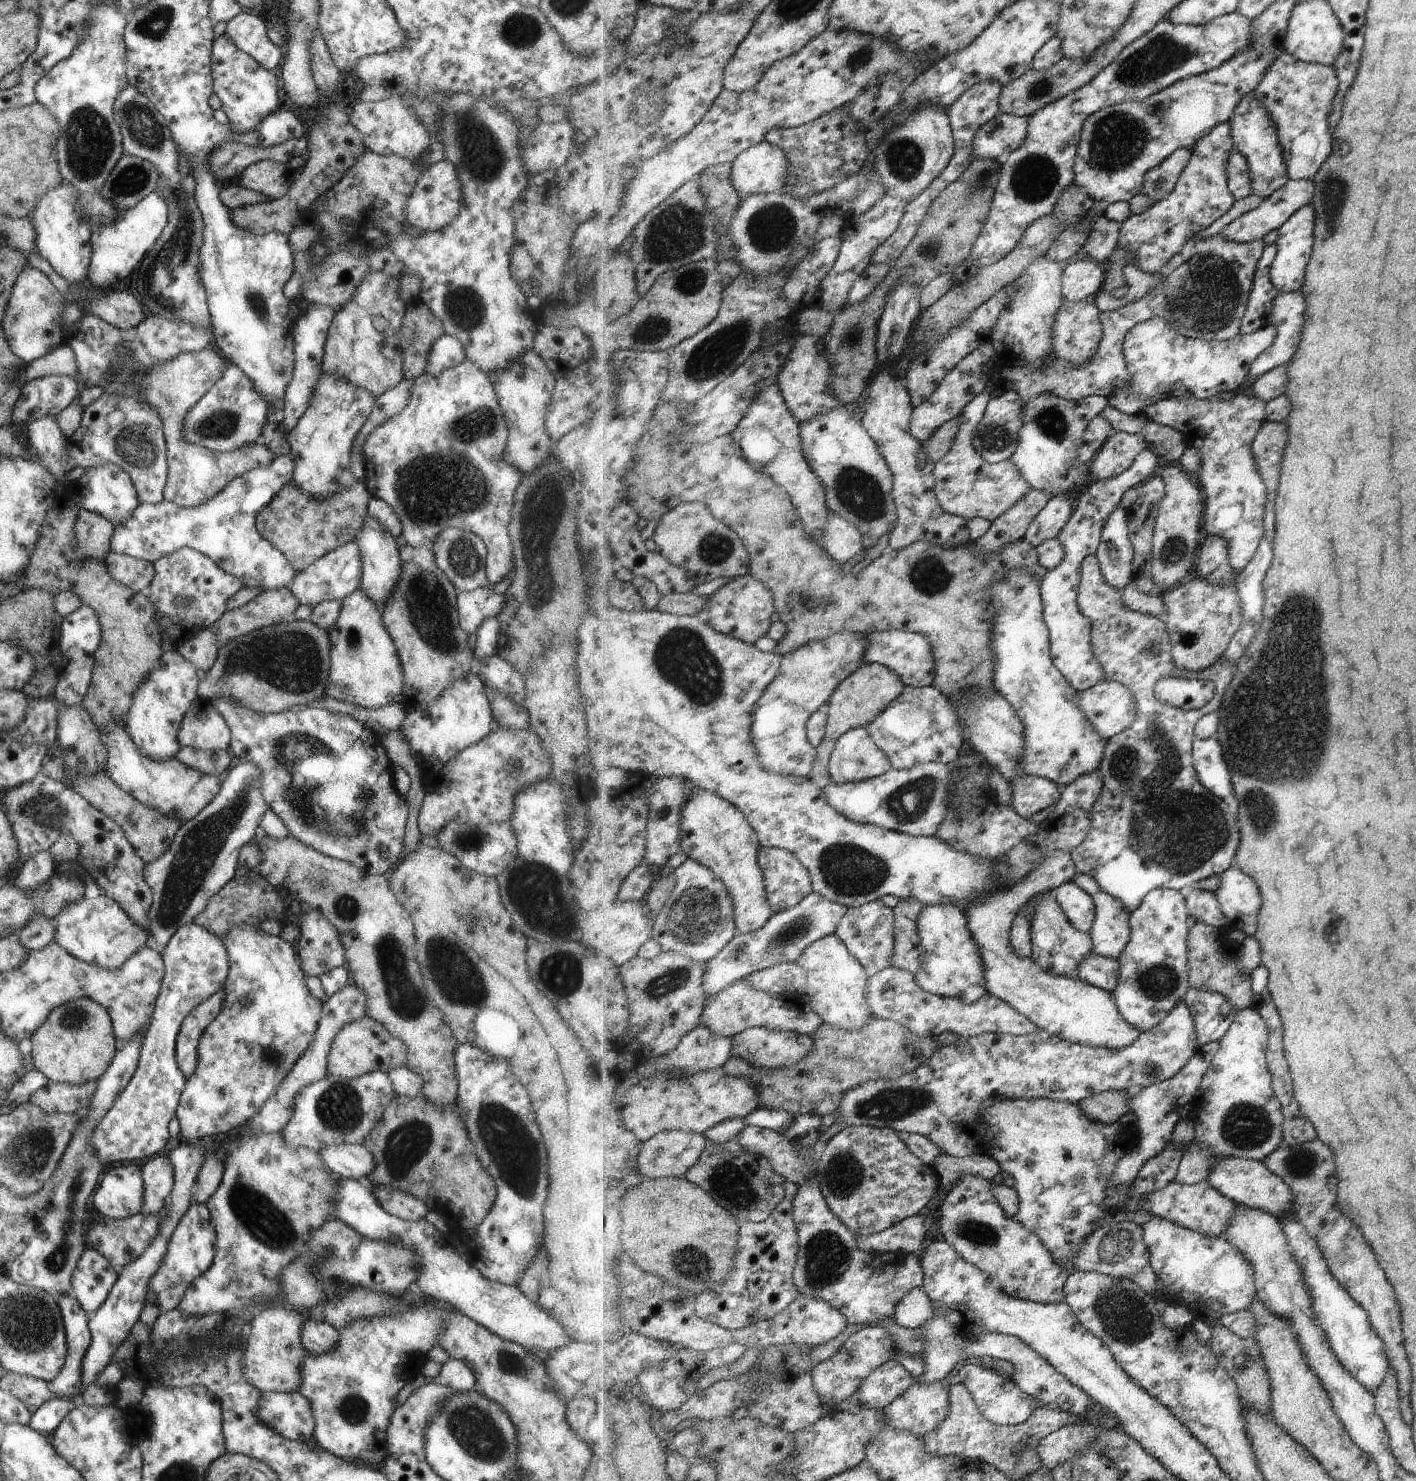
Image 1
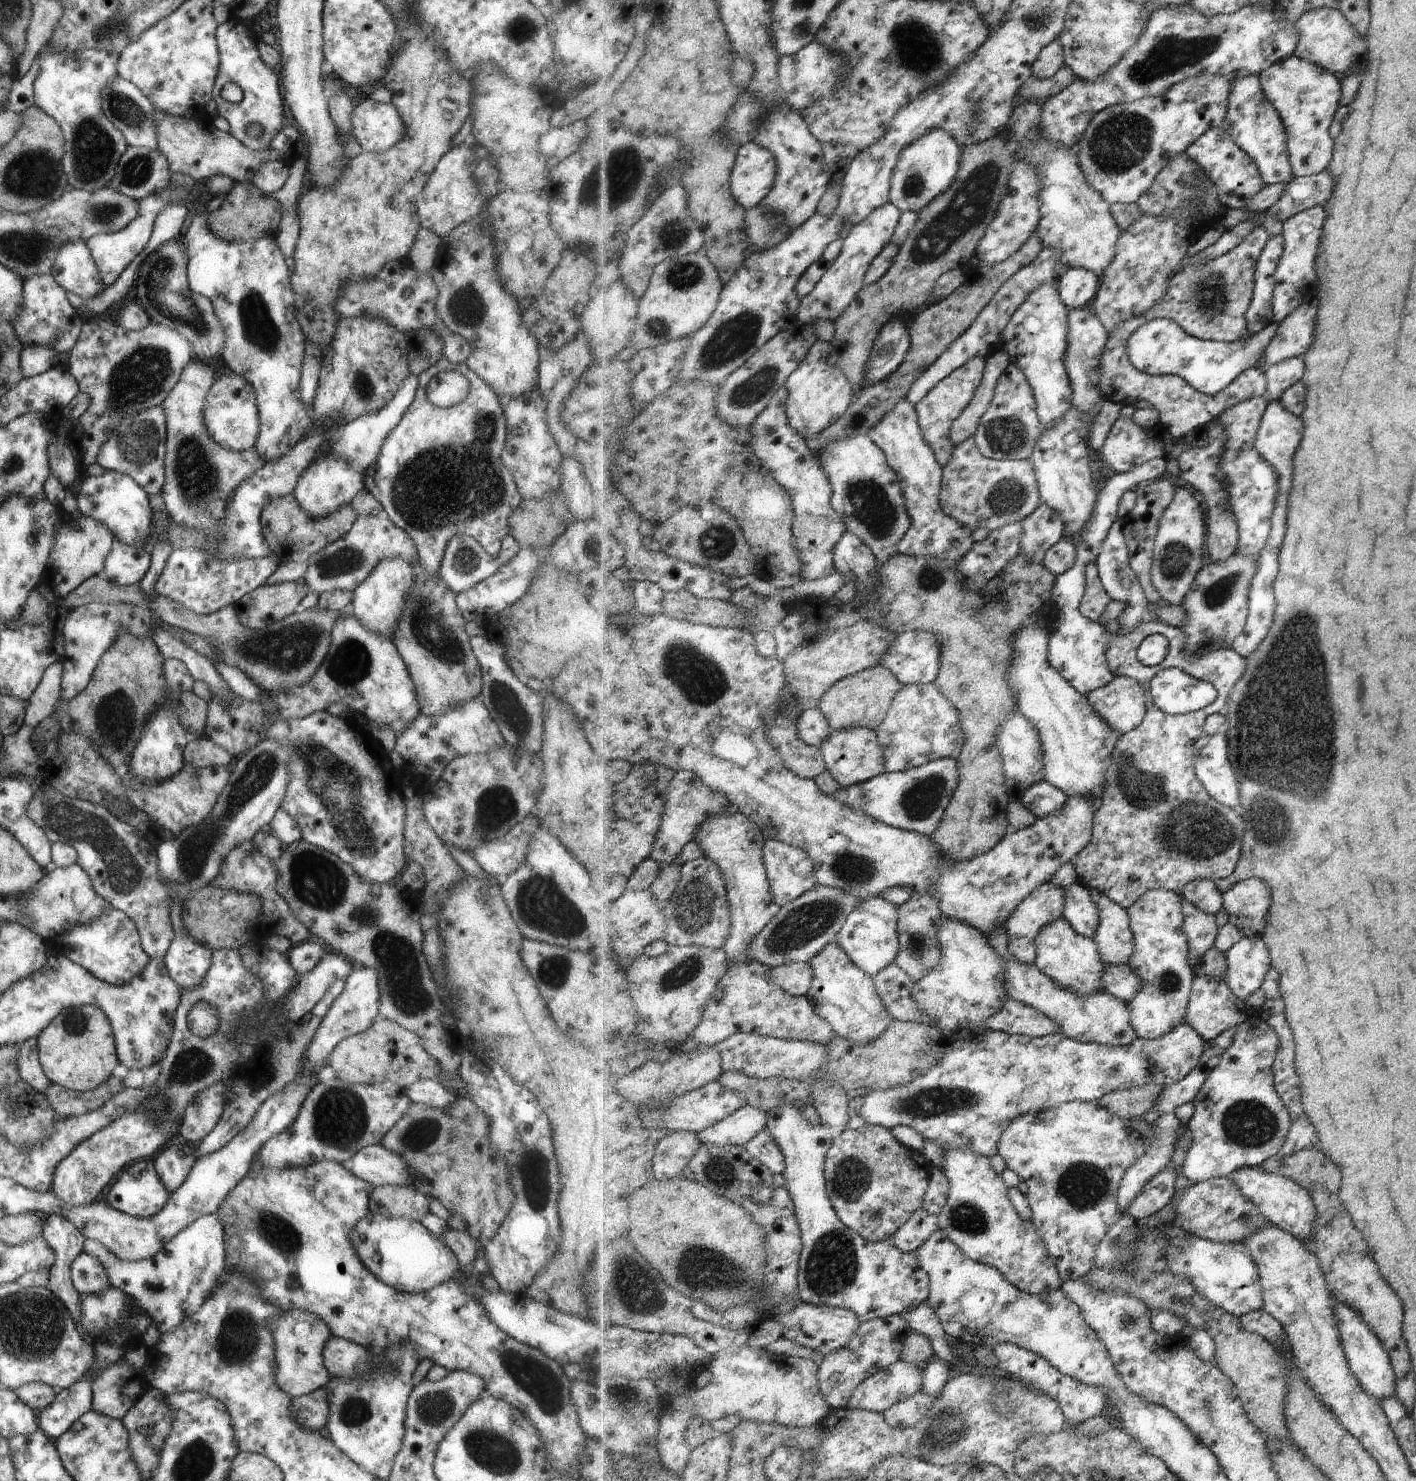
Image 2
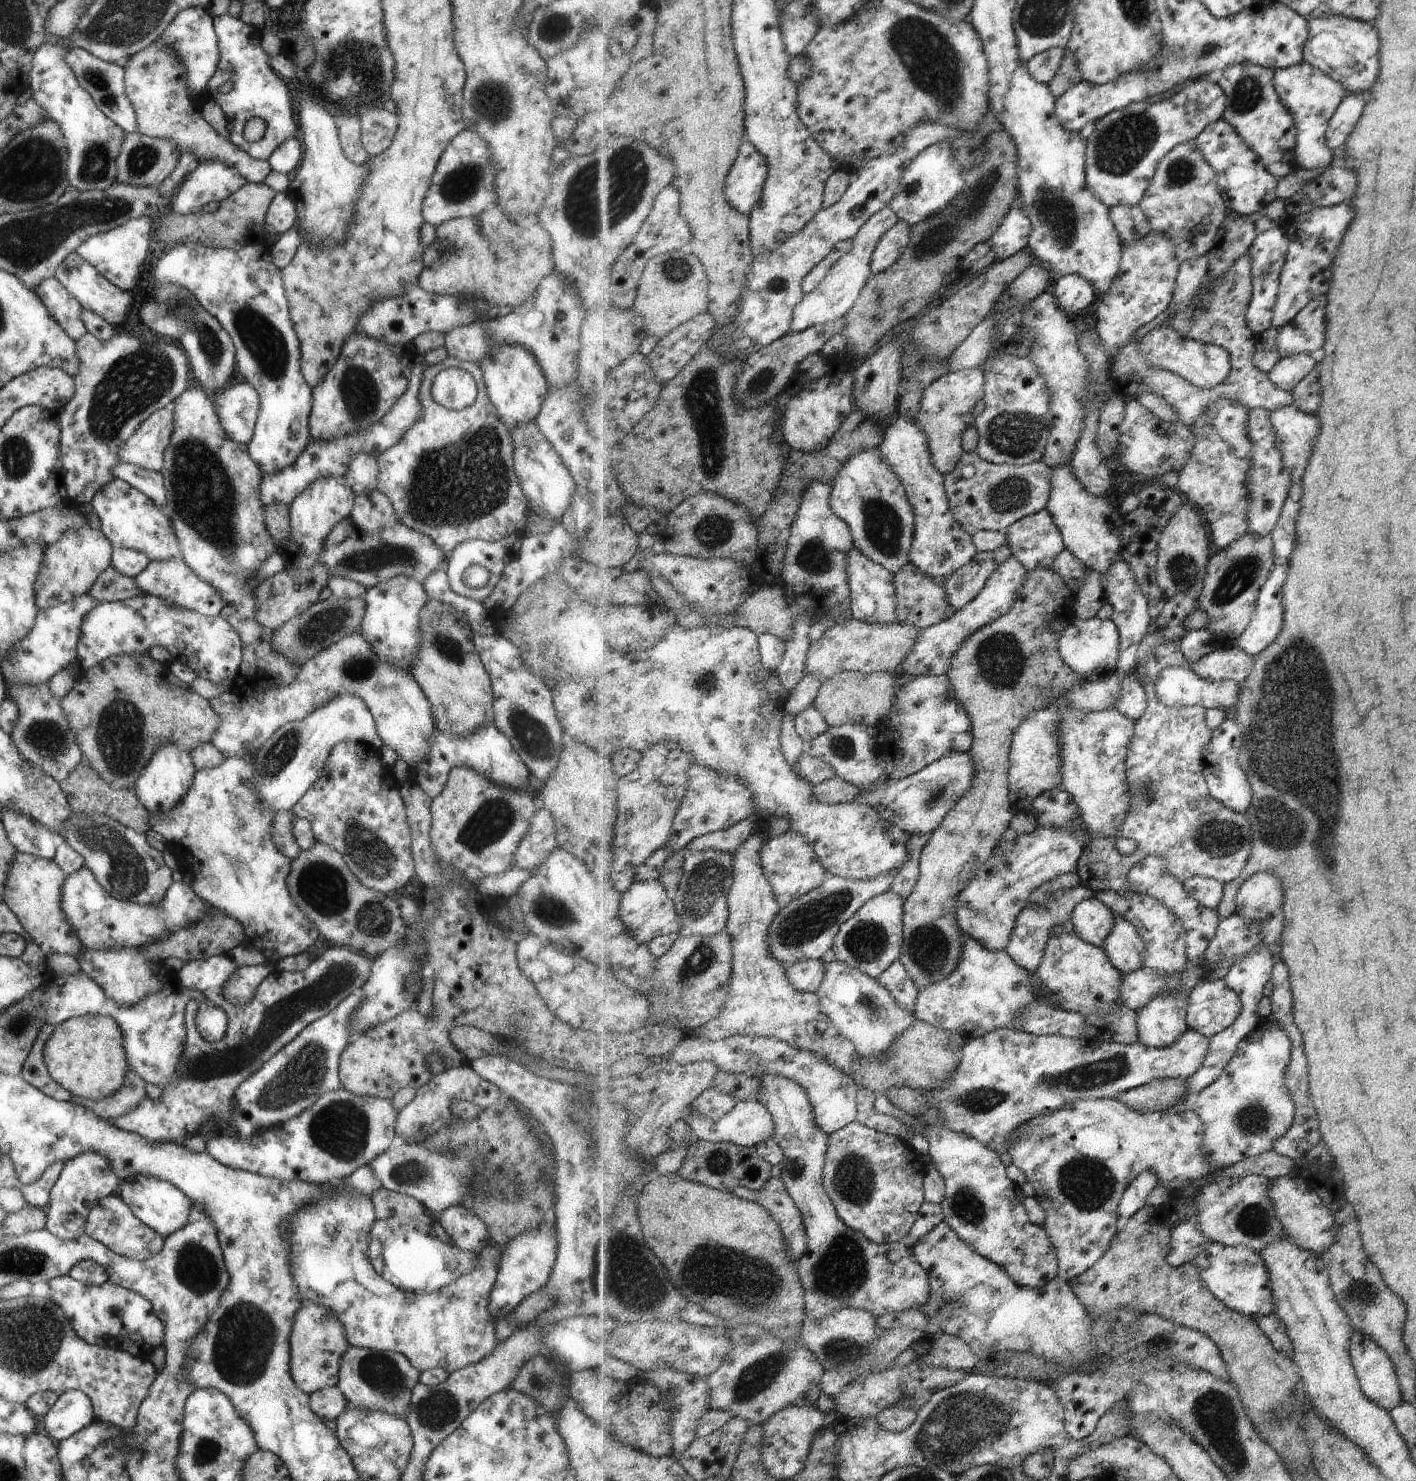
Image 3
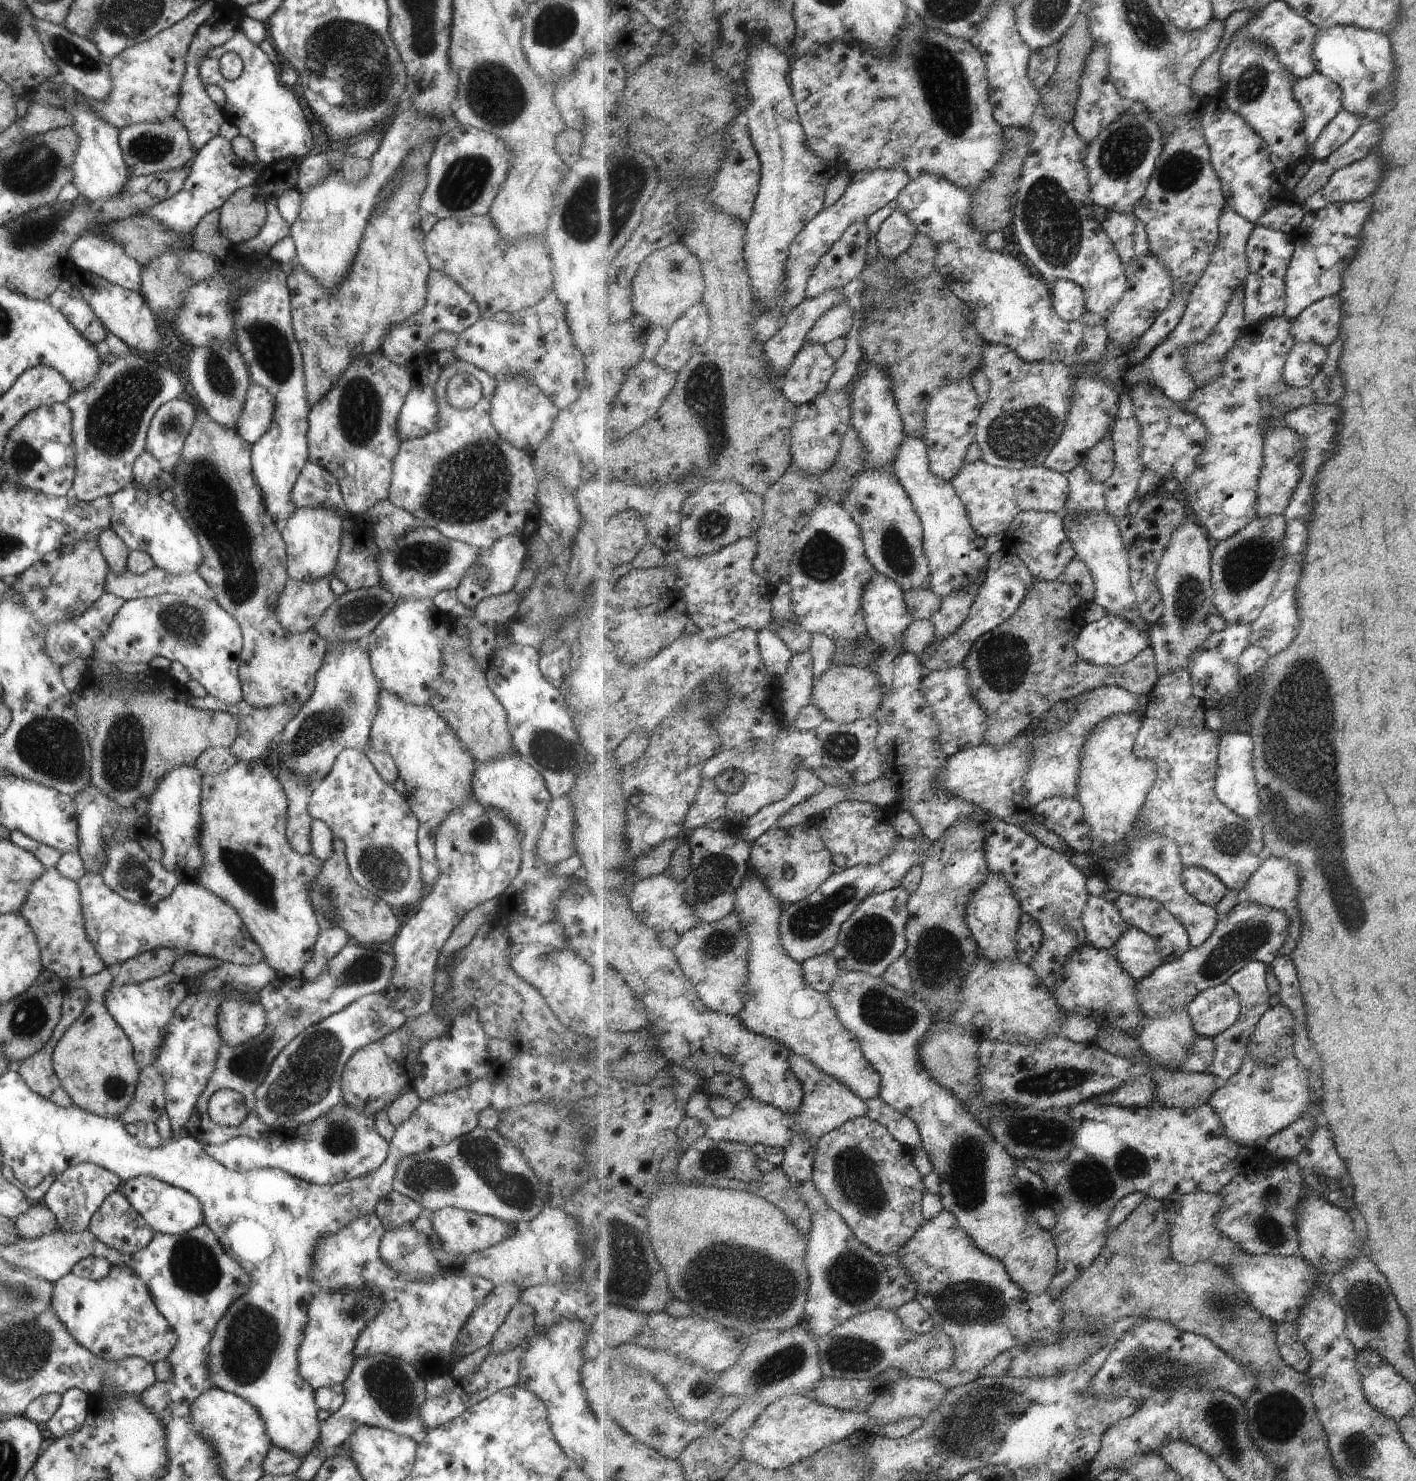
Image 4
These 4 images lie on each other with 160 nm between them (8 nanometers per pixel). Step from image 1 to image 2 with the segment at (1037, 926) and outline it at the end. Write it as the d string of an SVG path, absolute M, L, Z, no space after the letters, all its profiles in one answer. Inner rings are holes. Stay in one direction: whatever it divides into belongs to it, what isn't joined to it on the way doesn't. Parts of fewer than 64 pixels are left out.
M1065 918L1047 925L1036 940L1038 957L1035 964L1049 978L1071 992L1083 997L1107 992L1104 985L1104 970L1108 964L1100 955L1099 945L1095 940L1083 936L1072 927Z

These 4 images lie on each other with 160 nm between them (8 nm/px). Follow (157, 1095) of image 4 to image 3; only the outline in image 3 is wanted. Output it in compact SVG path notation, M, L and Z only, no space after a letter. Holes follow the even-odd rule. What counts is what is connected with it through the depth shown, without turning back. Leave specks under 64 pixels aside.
M129 1069L124 1076L122 1085L111 1095L102 1098L100 1101L92 1101L71 1095L69 1101L81 1105L88 1111L102 1119L109 1120L120 1117L126 1111L131 1111L146 1096L144 1089L145 1082L137 1076L133 1069Z

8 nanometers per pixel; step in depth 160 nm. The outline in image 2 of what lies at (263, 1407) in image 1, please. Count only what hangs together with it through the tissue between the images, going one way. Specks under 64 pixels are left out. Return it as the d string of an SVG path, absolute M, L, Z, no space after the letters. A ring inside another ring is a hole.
M319 1387L309 1394L292 1397L290 1411L300 1427L323 1431L328 1420L328 1400L324 1388Z

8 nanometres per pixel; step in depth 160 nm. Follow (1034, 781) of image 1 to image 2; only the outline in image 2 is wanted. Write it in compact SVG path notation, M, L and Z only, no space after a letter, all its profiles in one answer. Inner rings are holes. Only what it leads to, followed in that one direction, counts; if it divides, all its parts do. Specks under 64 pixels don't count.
M1041 781L1026 788L1021 802L1039 819L1062 811L1069 796L1049 781Z

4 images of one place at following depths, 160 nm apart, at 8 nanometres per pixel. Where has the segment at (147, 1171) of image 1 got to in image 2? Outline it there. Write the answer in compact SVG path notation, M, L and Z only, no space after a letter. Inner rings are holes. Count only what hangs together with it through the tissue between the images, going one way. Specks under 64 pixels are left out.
M187 1142L171 1144L155 1159L154 1171L158 1172L166 1191L175 1190L185 1180L196 1161L193 1151L193 1144Z

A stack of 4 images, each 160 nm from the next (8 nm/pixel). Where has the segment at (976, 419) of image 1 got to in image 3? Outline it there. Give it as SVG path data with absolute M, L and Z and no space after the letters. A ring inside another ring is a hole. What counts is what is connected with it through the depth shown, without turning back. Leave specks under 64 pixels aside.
M965 452L956 470L946 476L944 483L953 514L964 530L975 536L981 531L1007 532L1018 520L1047 509L1052 495L1052 472L1053 469L1044 460L1023 466L996 465L981 458L976 452Z

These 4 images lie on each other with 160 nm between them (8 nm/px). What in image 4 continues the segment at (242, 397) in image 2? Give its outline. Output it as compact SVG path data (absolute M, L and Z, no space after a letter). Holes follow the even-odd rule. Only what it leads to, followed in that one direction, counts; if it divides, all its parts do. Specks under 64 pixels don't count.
M249 384L235 432L252 445L269 428L274 413L274 398L266 388Z

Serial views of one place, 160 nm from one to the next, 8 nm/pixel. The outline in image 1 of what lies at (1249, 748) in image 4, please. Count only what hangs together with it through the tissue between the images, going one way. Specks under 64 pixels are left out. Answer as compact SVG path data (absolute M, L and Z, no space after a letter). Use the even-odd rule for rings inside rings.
M1196 738L1193 743L1194 765L1199 780L1213 794L1227 798L1233 794L1233 782L1229 774L1229 766L1223 758L1223 748L1217 740Z

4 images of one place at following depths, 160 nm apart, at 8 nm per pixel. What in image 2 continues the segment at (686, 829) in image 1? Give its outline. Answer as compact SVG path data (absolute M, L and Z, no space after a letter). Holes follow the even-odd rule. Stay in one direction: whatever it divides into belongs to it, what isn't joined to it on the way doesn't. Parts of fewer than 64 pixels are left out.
M733 810L722 815L707 819L700 828L695 840L704 850L705 856L712 858L724 873L728 887L728 901L732 913L732 928L724 949L728 956L728 974L720 980L716 990L716 998L708 1004L701 1024L693 1031L692 1040L713 1047L737 1033L759 1033L785 1040L800 1040L821 1043L826 1047L838 1034L833 1030L828 1020L825 1020L807 995L796 997L784 991L784 988L773 984L768 978L770 967L762 962L748 958L748 950L756 936L772 922L779 914L780 906L772 895L767 869L764 863L764 832L747 815L739 810Z

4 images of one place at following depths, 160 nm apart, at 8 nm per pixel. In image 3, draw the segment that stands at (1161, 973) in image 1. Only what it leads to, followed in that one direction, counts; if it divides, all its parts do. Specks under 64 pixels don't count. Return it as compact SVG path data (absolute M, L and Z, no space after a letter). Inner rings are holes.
M1137 893L1132 897L1125 898L1118 894L1111 909L1115 913L1123 915L1131 924L1134 924L1137 932L1145 941L1147 945L1145 967L1153 967L1167 975L1180 975L1184 971L1189 961L1184 921L1168 905L1147 893ZM1163 993L1156 996L1144 1009L1138 1012L1139 1042L1156 1049L1173 1046L1189 1029L1188 1001L1183 995Z

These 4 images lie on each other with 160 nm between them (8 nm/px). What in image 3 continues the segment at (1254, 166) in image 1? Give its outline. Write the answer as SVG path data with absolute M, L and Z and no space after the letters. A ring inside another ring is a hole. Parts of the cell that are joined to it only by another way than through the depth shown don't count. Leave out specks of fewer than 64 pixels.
M1254 62L1232 64L1222 72L1218 84L1228 96L1224 119L1232 124L1238 135L1262 158L1270 173L1279 178L1297 170L1296 142L1298 130L1294 116L1274 87L1275 70Z

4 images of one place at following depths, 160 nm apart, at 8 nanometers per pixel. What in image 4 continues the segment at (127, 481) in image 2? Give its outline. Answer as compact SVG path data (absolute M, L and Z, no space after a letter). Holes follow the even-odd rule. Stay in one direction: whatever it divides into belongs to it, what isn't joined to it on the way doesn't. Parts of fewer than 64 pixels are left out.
M126 485L121 490L110 496L112 515L110 516L110 529L116 532L122 543L129 551L143 551L149 555L154 566L172 575L197 574L198 565L201 564L202 554L196 536L185 520L181 518L180 512L169 500L159 494L151 494L135 486Z

